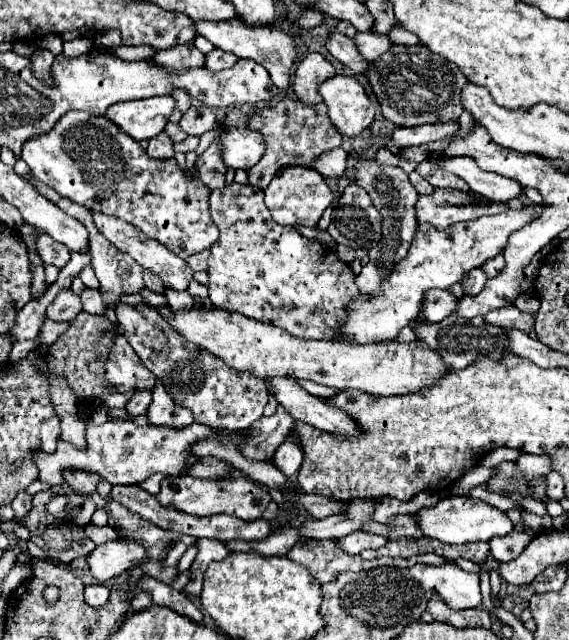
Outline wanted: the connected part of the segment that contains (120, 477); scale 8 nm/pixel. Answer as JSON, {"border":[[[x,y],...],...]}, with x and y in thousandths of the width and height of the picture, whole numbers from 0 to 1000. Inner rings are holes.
{"border":[[[193,655],[179,664],[155,664],[151,667],[151,698],[127,698],[127,692],[112,692],[102,686],[95,708],[60,705],[56,720],[67,730],[67,752],[84,755],[88,761],[112,755],[116,733],[141,733],[141,736],[165,736],[179,748],[197,758],[243,758],[260,748],[267,739],[285,742],[330,742],[334,727],[330,717],[337,711],[337,695],[344,689],[373,686],[373,689],[404,689],[411,698],[422,702],[422,692],[436,683],[432,673],[415,673],[415,680],[394,680],[394,673],[373,673],[373,667],[359,667],[355,661],[337,661],[330,667],[302,670],[302,667],[274,667],[257,664],[243,667],[236,658]]]}

